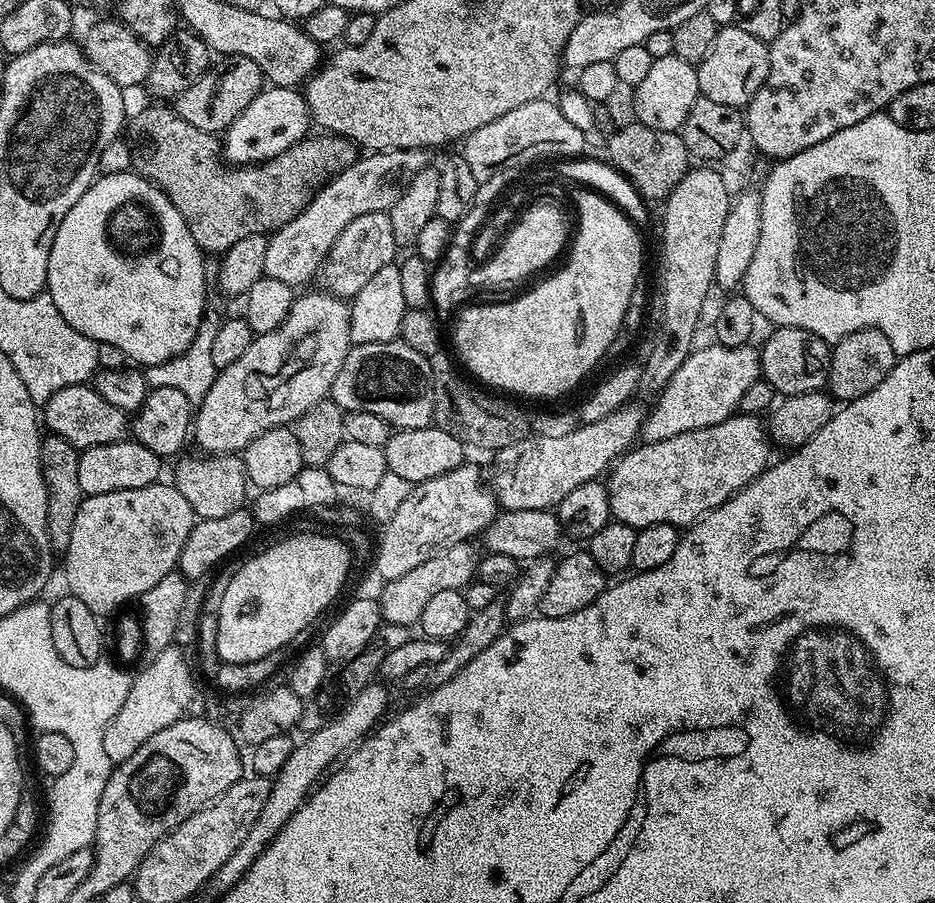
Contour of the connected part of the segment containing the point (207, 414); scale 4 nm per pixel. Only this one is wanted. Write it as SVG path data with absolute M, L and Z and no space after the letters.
M327 290L319 291L308 292L305 296L297 295L290 306L290 314L284 319L282 326L278 326L269 332L259 333L250 342L250 347L242 354L242 358L238 358L238 362L234 362L231 366L226 366L217 371L216 381L210 386L209 392L194 412L194 444L196 440L197 446L202 450L201 453L210 456L243 453L244 448L250 446L250 442L254 442L254 438L258 438L258 434L266 434L266 430L271 428L295 425L296 419L302 414L306 414L306 410L310 410L310 406L314 406L319 400L325 399L331 393L334 378L338 378L338 370L342 370L342 362L346 358L349 348L353 347L352 335L350 334L350 314L352 310L347 299L334 296Z

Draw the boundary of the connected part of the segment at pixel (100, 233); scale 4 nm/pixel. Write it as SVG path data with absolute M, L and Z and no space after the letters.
M135 170L109 176L101 175L93 180L91 186L82 194L82 198L78 198L78 202L70 206L66 218L62 218L54 234L54 242L50 246L46 293L54 300L66 322L86 338L95 340L98 344L109 343L118 346L133 365L162 364L168 359L182 355L199 334L199 323L203 320L206 301L209 299L207 298L208 280L204 277L204 259L206 259L205 253L198 246L198 242L194 242L194 234L190 234L190 226L186 226L186 218L178 214L174 202L170 202L168 195L155 182Z

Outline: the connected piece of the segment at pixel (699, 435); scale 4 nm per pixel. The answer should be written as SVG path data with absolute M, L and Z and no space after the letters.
M745 414L731 416L714 426L686 430L686 434L674 434L674 438L641 443L611 465L606 483L612 499L612 520L637 530L655 524L691 526L764 473L773 459L772 451L774 445L765 421L759 415Z

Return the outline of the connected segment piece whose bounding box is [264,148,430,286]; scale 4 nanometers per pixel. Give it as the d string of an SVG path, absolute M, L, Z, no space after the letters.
M422 148L372 150L357 158L348 168L343 168L317 191L298 215L286 222L286 226L268 236L265 277L293 286L307 280L315 281L342 230L362 214L389 212L394 202L402 198L406 186L414 182L422 169L429 167L428 156L429 153Z

